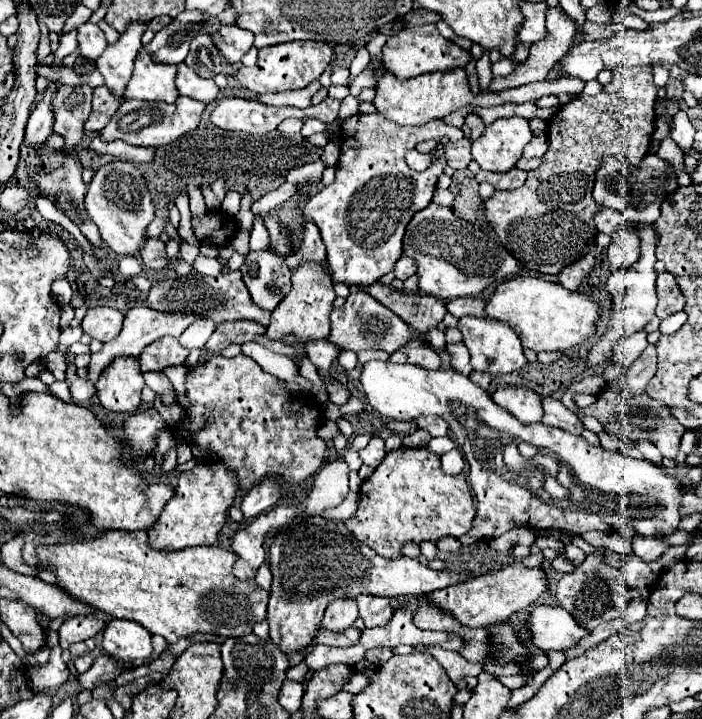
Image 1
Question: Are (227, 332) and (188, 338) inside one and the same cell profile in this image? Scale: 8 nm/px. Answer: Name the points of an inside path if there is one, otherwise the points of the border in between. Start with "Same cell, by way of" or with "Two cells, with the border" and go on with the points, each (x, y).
Two cells, with the border (204, 352), (206, 348), (206, 343), (210, 340), (212, 333), (214, 333), (214, 331), (216, 330), (217, 324)

